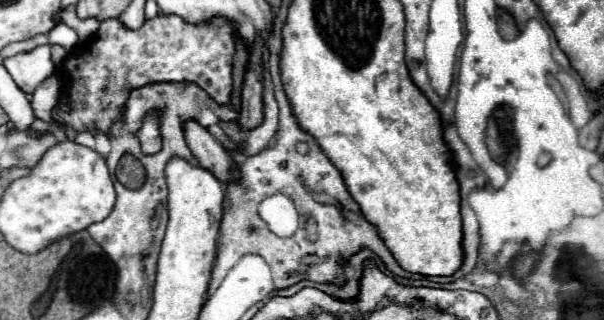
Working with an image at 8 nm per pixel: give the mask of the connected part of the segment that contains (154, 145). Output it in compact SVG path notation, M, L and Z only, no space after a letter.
M149 113L143 127L137 133L139 141L141 141L141 149L145 155L153 155L161 149L161 135L159 135L159 127L157 127L157 113Z

